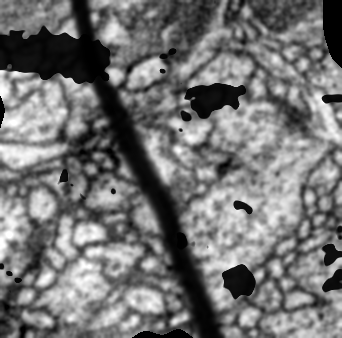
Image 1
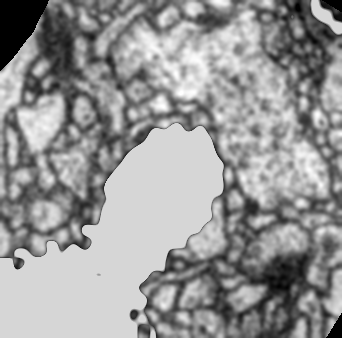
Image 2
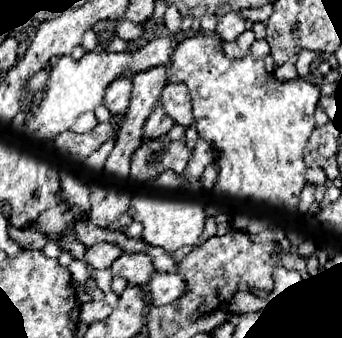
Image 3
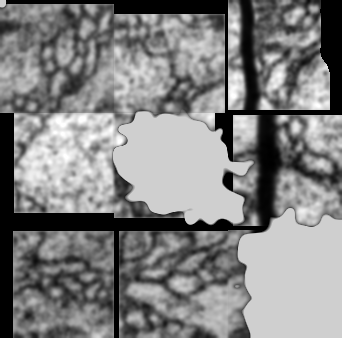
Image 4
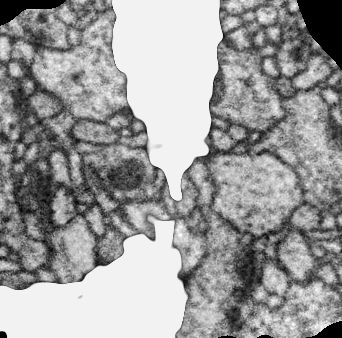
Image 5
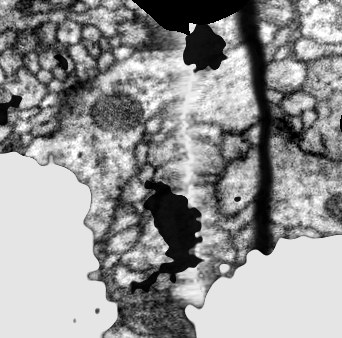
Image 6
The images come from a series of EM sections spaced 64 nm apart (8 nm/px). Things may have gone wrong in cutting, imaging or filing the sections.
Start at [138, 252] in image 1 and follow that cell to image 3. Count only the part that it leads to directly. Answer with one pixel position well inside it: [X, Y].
[136, 269]

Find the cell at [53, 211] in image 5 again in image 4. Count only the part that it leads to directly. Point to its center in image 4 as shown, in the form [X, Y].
[184, 284]

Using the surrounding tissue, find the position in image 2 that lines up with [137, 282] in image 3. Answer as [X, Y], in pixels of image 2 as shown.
[204, 309]

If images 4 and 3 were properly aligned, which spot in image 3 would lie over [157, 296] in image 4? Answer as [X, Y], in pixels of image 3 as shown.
[135, 66]

